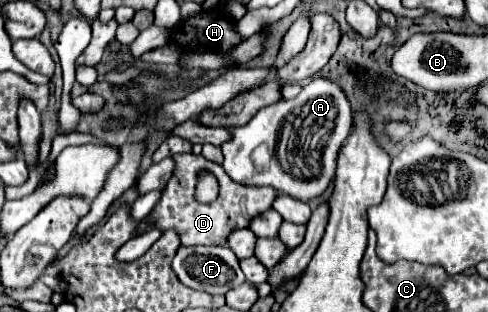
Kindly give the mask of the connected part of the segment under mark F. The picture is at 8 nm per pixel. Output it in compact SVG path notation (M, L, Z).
M181 245L171 261L171 269L175 271L175 275L179 277L179 281L195 291L205 291L209 295L225 295L229 289L239 287L245 283L245 275L239 267L239 259L235 257L235 253L223 245L223 247L205 247L205 245L193 245L193 247L185 247Z

